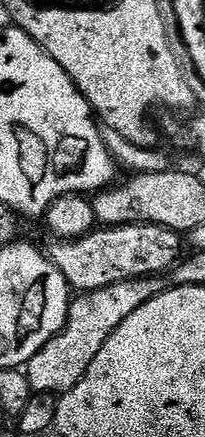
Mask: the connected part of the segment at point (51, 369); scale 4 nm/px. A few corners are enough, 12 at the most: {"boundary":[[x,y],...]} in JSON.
{"boundary":[[164,276],[86,290],[27,364],[33,393],[60,396],[122,320],[169,289]]}

